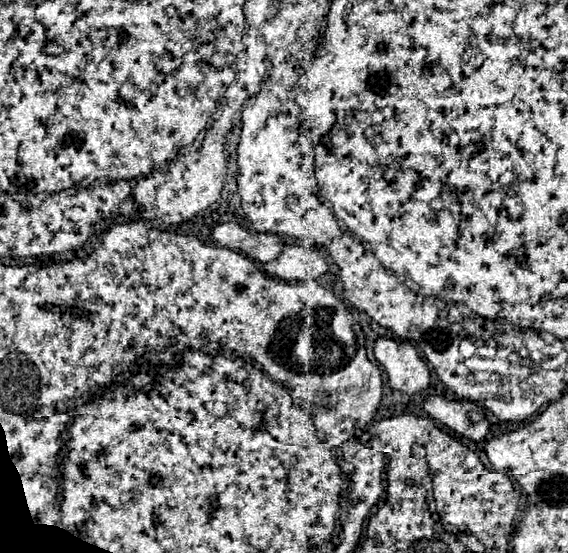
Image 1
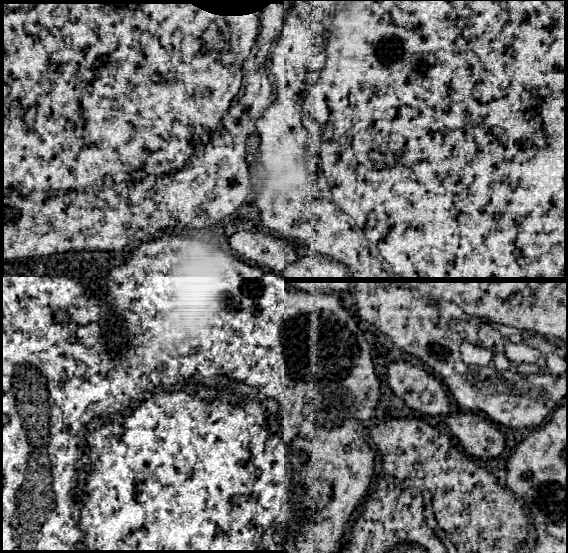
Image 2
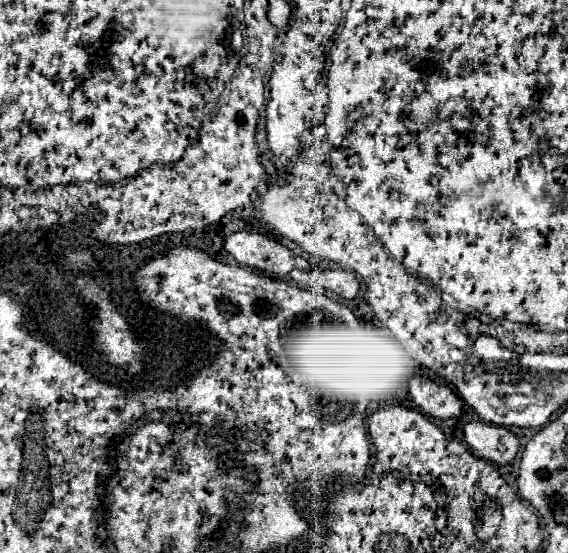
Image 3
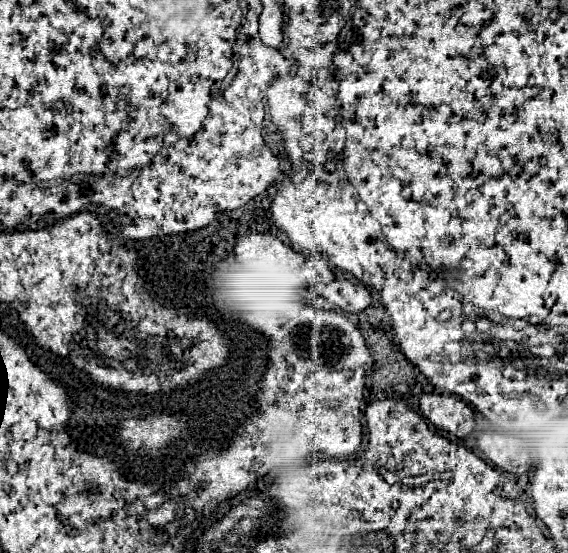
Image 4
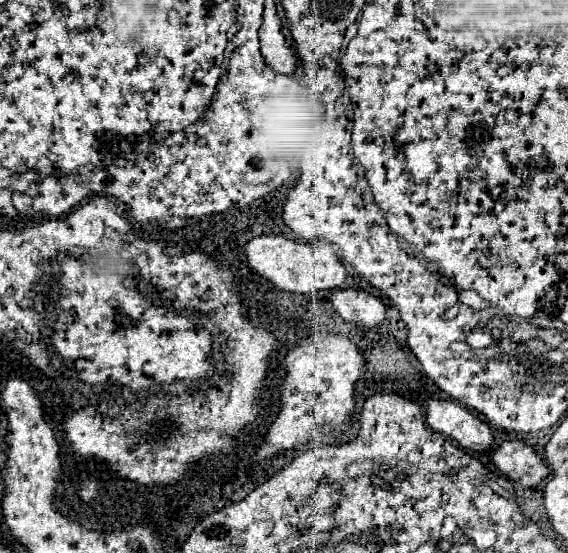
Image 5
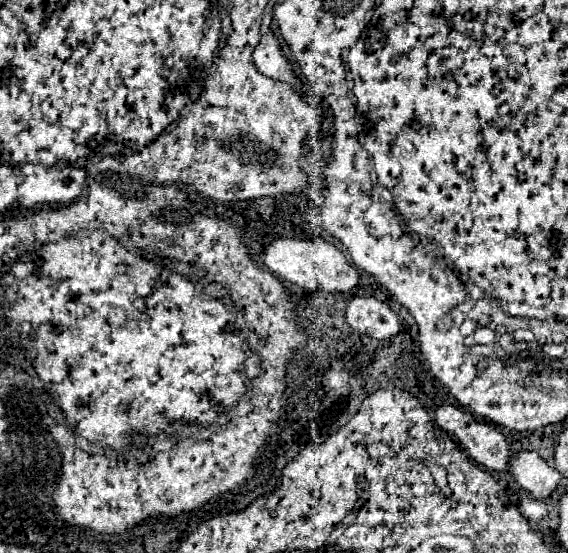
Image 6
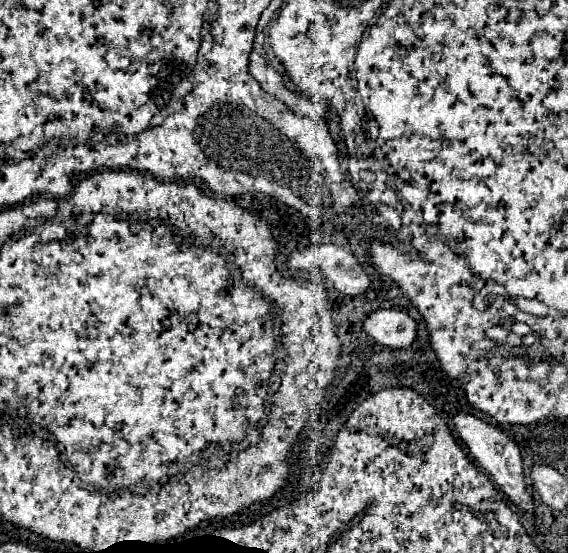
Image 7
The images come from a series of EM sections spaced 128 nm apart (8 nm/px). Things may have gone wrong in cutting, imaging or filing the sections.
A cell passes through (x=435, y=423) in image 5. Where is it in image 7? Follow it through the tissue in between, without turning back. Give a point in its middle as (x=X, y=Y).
(x=496, y=451)

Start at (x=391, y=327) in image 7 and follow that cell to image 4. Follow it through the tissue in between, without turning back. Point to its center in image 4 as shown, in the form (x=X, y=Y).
(x=350, y=297)

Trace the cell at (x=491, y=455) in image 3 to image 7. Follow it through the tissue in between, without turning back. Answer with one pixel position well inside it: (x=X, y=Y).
(x=556, y=490)

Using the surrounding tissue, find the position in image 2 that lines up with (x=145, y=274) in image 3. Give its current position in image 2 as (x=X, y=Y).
(x=149, y=276)

